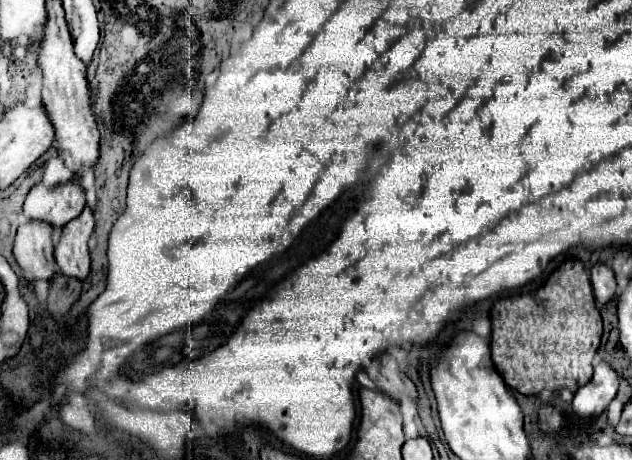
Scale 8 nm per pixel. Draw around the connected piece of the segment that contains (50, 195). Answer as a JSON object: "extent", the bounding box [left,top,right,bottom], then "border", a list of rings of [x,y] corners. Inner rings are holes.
{"extent":[24,178,86,228],"border":[[[72,178],[58,186],[46,186],[42,180],[34,184],[24,202],[26,218],[38,218],[50,222],[54,228],[62,228],[76,218],[86,206],[86,188],[80,178]]]}

